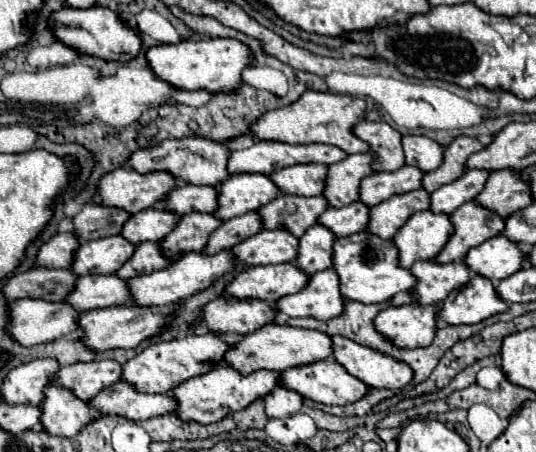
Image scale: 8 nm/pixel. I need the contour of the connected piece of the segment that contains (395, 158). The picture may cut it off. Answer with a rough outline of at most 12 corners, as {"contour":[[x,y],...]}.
{"contour":[[386,122],[352,130],[372,152],[372,170],[404,166],[400,134]]}

